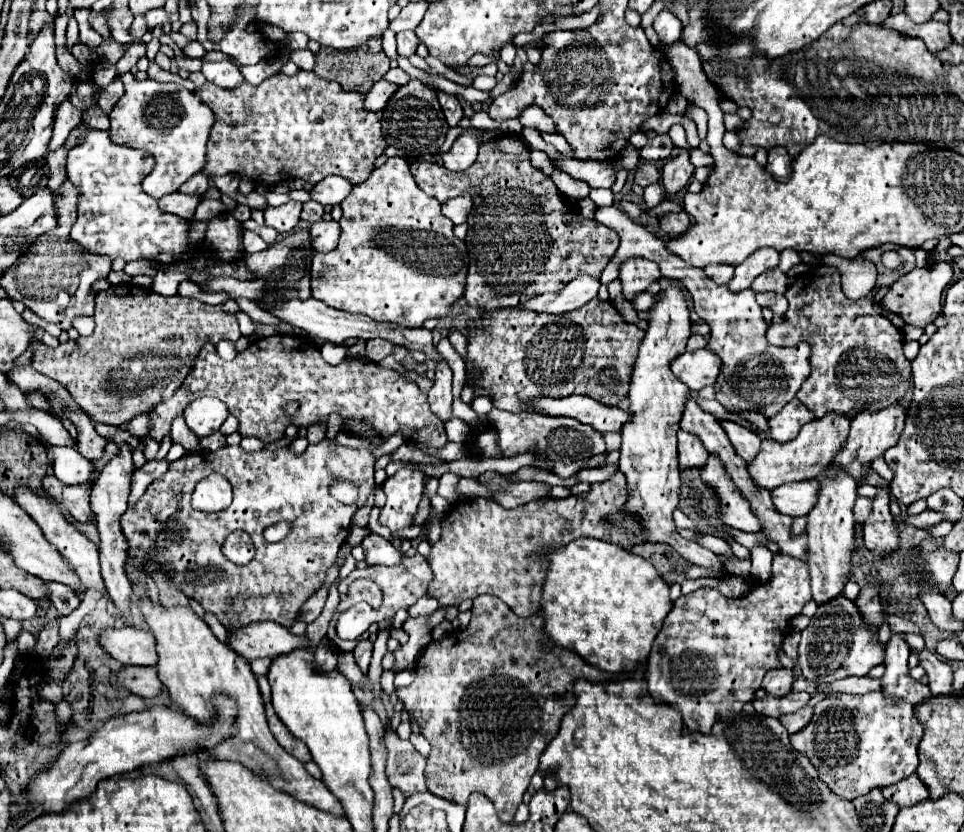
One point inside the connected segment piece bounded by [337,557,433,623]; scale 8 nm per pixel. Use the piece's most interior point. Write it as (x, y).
(402, 585)

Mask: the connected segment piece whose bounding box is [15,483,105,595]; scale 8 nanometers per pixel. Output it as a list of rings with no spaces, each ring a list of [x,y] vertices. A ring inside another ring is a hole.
[[[17,483],[15,485],[15,501],[33,517],[33,521],[41,527],[41,531],[45,533],[45,537],[49,539],[49,543],[53,543],[55,547],[59,547],[61,555],[69,561],[69,565],[77,571],[77,575],[81,577],[81,591],[77,591],[77,595],[89,591],[89,589],[97,589],[101,593],[105,593],[105,587],[103,587],[103,579],[101,579],[101,573],[99,573],[99,551],[97,551],[97,545],[91,543],[79,529],[75,529],[67,517],[63,515],[63,511],[59,509],[59,505],[51,499],[45,499],[45,497],[39,497],[37,493],[33,493],[29,487],[25,487],[23,483]]]

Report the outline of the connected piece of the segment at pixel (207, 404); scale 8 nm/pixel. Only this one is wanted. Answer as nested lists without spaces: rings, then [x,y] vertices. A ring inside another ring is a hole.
[[[201,397],[187,405],[183,411],[187,427],[195,433],[195,437],[207,437],[219,431],[221,423],[227,419],[229,411],[225,409],[225,403],[213,397]]]

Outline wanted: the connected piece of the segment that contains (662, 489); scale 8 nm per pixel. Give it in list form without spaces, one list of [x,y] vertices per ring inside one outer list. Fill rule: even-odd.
[[[675,285],[667,287],[657,297],[657,303],[649,309],[649,313],[651,313],[649,329],[645,333],[645,339],[641,341],[639,355],[631,375],[631,387],[629,387],[631,419],[621,429],[623,443],[621,443],[619,471],[627,479],[625,513],[635,515],[641,521],[641,529],[645,531],[649,543],[667,543],[683,559],[691,561],[693,565],[701,565],[713,571],[717,577],[721,577],[725,573],[725,567],[719,561],[719,557],[713,551],[701,547],[699,543],[683,539],[677,533],[673,523],[673,511],[679,505],[679,493],[681,493],[679,461],[677,461],[677,431],[679,431],[683,405],[691,397],[689,387],[673,379],[671,373],[671,363],[685,353],[687,339],[691,337],[689,309],[681,289],[677,289]]]

